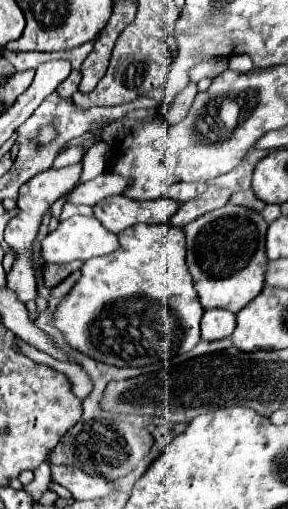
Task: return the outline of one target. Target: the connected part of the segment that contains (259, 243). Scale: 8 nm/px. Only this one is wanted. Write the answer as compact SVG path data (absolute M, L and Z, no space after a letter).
M230 203L198 217L184 227L188 249L186 265L204 309L220 307L238 313L262 291L264 271L268 263L264 249L266 229L268 223L260 217L258 211Z

